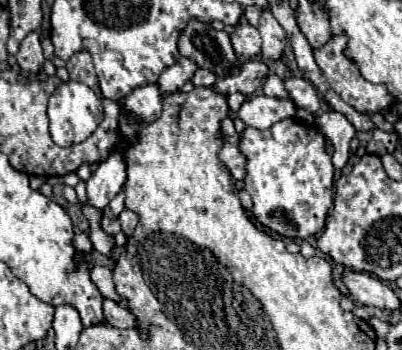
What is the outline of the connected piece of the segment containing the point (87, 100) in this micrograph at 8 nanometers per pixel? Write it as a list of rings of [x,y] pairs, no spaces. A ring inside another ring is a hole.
[[[63,83],[51,95],[47,115],[49,115],[51,139],[59,147],[71,147],[75,143],[85,141],[97,129],[97,125],[103,119],[103,107],[101,107],[97,95],[91,89],[87,89],[87,85],[83,85],[83,83]]]

